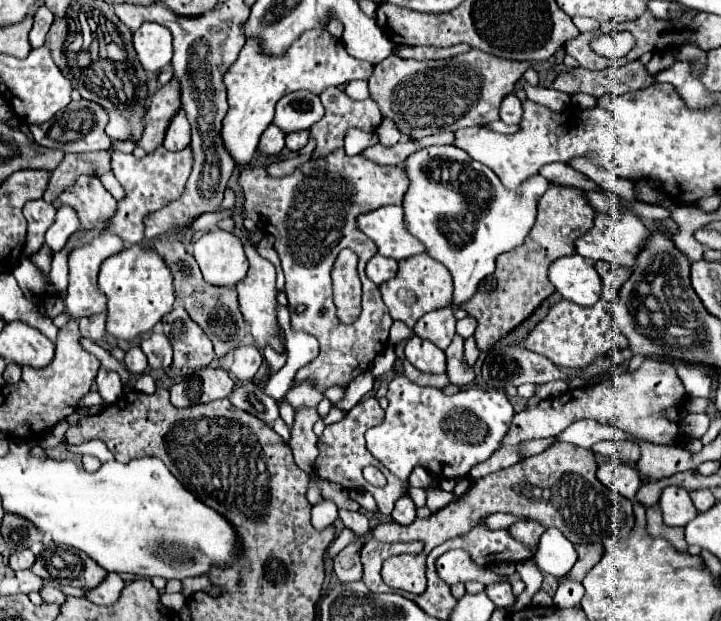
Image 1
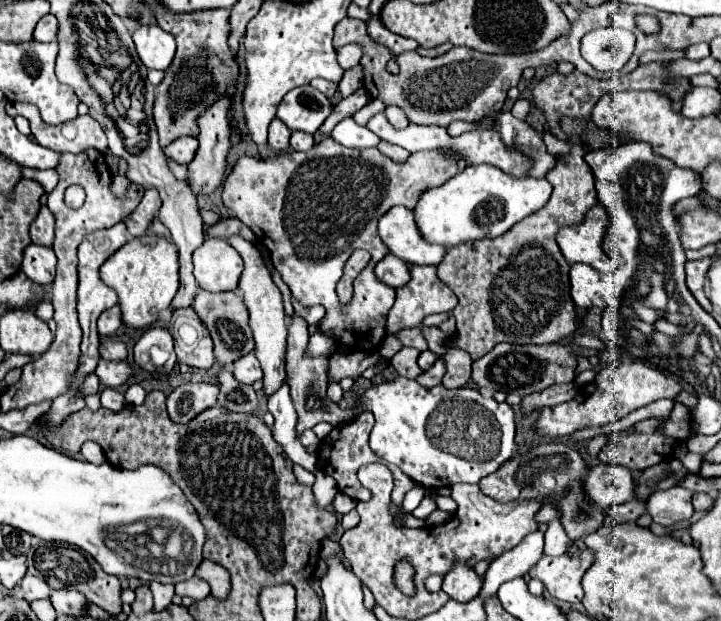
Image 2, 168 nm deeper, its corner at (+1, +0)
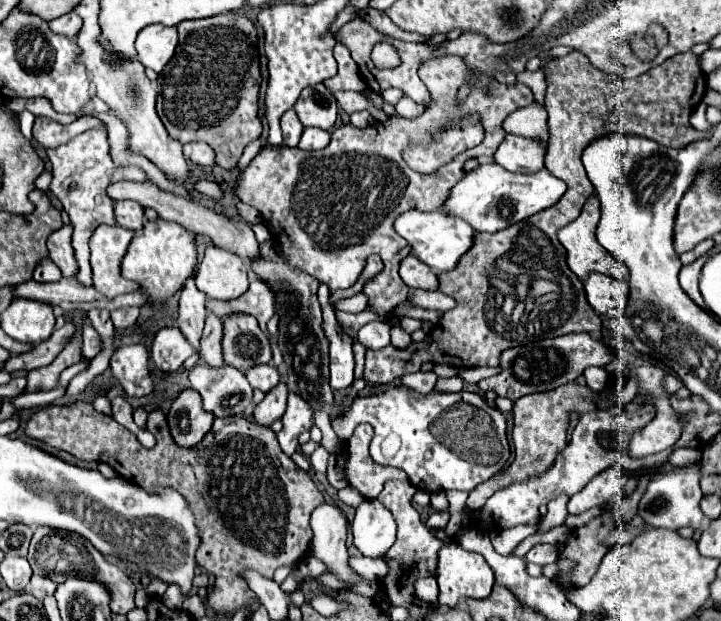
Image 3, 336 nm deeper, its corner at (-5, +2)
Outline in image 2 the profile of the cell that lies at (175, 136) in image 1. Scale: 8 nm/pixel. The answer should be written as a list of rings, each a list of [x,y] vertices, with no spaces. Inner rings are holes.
[[[180,136],[178,140],[174,140],[172,144],[168,144],[164,148],[164,154],[172,160],[176,160],[178,164],[188,164],[194,158],[194,152],[198,148],[198,140],[192,136]]]

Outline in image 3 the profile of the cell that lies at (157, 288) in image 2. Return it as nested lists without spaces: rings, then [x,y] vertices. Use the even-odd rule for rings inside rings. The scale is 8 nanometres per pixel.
[[[162,218],[146,220],[144,228],[132,238],[122,260],[122,276],[138,282],[140,290],[146,292],[152,300],[164,300],[178,292],[182,284],[192,276],[196,260],[196,236],[190,230],[186,230],[182,224],[166,222]]]

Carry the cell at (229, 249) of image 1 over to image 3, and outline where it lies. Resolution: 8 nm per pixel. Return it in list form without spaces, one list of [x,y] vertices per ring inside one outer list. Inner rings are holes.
[[[210,246],[196,268],[194,282],[208,298],[236,300],[248,290],[248,266],[236,254]]]

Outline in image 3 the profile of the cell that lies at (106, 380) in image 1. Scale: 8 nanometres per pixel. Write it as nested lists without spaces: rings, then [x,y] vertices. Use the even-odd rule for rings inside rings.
[[[144,344],[120,346],[110,358],[114,378],[124,386],[128,398],[142,398],[152,394],[154,384],[148,372],[148,348]]]

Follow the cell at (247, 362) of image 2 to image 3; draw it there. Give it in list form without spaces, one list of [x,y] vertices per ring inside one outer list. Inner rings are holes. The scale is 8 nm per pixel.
[[[262,364],[262,366],[250,368],[246,372],[246,378],[248,378],[248,382],[250,382],[250,386],[254,390],[262,390],[264,394],[268,394],[282,380],[278,370],[274,366],[270,366],[270,364]]]

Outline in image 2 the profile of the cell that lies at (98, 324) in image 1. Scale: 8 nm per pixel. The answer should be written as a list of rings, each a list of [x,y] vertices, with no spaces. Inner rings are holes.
[[[114,306],[114,308],[108,308],[100,314],[98,318],[98,334],[104,338],[104,336],[112,336],[118,328],[120,328],[120,308]]]

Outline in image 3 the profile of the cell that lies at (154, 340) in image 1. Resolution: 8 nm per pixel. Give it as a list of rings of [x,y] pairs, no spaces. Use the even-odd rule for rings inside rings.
[[[162,328],[154,336],[154,342],[150,346],[150,356],[156,364],[156,368],[164,372],[174,372],[182,366],[186,358],[194,354],[194,348],[190,342],[180,334],[178,328]]]

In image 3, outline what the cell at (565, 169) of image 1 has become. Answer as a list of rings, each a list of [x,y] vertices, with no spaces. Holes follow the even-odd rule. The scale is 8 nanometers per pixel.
[[[508,134],[494,154],[494,162],[510,172],[532,174],[544,168],[546,148],[530,138]]]

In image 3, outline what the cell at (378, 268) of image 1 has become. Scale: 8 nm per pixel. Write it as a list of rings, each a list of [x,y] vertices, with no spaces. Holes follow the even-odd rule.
[[[408,256],[406,260],[402,260],[400,278],[412,290],[416,290],[416,288],[438,290],[438,276],[430,270],[430,266],[426,266],[424,262],[420,262],[414,256]]]

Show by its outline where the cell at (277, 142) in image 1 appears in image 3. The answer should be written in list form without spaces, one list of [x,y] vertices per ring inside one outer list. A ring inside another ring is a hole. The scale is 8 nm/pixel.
[[[292,108],[288,112],[284,112],[284,116],[282,116],[282,132],[284,132],[286,146],[298,146],[298,140],[304,132],[304,126],[302,126],[302,122],[298,122],[298,116],[294,114]]]

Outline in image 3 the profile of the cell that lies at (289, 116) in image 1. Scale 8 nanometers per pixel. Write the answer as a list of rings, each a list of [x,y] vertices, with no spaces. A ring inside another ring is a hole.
[[[324,84],[304,88],[294,110],[304,126],[316,126],[322,130],[330,130],[338,118],[336,98]]]

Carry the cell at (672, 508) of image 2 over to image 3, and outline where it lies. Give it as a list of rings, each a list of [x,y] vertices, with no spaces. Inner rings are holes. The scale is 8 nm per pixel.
[[[688,464],[684,468],[676,468],[670,472],[660,472],[654,474],[646,486],[644,496],[640,498],[638,504],[638,516],[650,524],[650,526],[660,526],[668,530],[678,530],[682,526],[690,528],[700,528],[704,514],[700,510],[700,500],[702,500],[702,490],[700,490],[700,466],[698,464]]]

